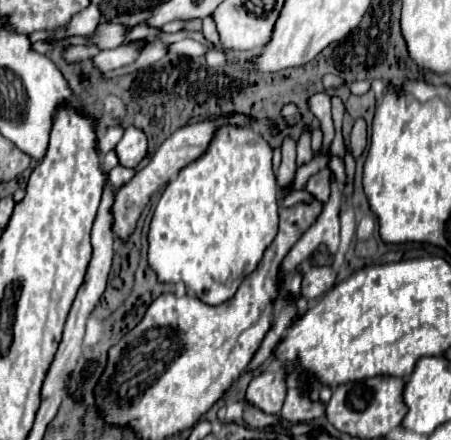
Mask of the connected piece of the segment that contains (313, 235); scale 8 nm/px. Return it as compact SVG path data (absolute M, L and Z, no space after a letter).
M331 175L331 199L325 203L323 213L315 221L315 225L295 243L295 247L289 251L289 255L283 261L281 275L287 277L295 267L313 255L313 251L325 243L331 253L339 247L339 209L341 209L341 187Z

